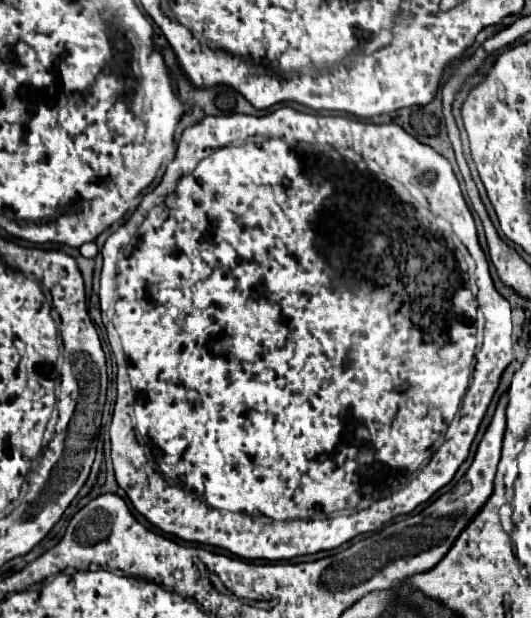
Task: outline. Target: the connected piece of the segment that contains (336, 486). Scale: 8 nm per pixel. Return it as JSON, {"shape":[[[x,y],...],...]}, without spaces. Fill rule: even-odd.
{"shape":[[[282,107],[282,109],[276,109],[276,111],[272,111],[272,113],[268,113],[268,115],[264,115],[264,117],[254,117],[254,115],[242,115],[242,113],[230,113],[230,115],[218,115],[218,117],[216,117],[216,115],[208,115],[208,117],[204,117],[204,119],[202,119],[202,121],[200,121],[200,123],[196,123],[196,125],[192,125],[192,127],[186,127],[186,129],[184,129],[184,133],[182,133],[182,137],[180,137],[180,143],[178,143],[178,151],[176,151],[176,159],[174,159],[174,161],[172,161],[172,163],[170,163],[170,165],[168,165],[168,169],[166,169],[166,175],[164,175],[164,177],[162,177],[162,181],[160,181],[160,185],[158,185],[158,187],[156,187],[156,189],[154,189],[154,191],[152,191],[152,193],[148,193],[148,195],[144,195],[144,197],[142,197],[142,203],[140,203],[140,207],[138,207],[138,209],[136,209],[136,211],[134,211],[134,213],[132,213],[132,217],[130,217],[130,219],[128,219],[128,221],[126,221],[126,223],[124,223],[124,225],[120,225],[120,227],[118,227],[118,229],[116,229],[116,231],[114,231],[114,233],[112,233],[112,235],[110,235],[110,237],[108,237],[108,239],[106,239],[106,243],[104,243],[104,247],[102,247],[102,255],[104,255],[104,265],[102,265],[102,279],[100,279],[100,309],[102,309],[102,321],[104,321],[104,327],[106,327],[106,331],[108,331],[108,339],[110,339],[110,347],[112,347],[112,353],[114,353],[114,357],[116,357],[116,363],[118,363],[118,375],[116,375],[116,389],[118,389],[118,399],[116,399],[116,405],[114,405],[114,417],[112,417],[112,425],[110,425],[110,441],[112,441],[112,463],[114,463],[114,471],[116,471],[116,481],[118,481],[118,485],[120,485],[120,487],[122,487],[122,489],[124,489],[124,491],[126,491],[126,495],[128,495],[128,497],[130,497],[130,501],[132,501],[132,505],[134,505],[134,507],[136,507],[136,509],[138,509],[138,513],[142,513],[142,515],[144,515],[144,517],[146,517],[146,519],[148,519],[148,521],[150,521],[150,523],[152,523],[152,525],[156,525],[156,527],[158,527],[158,529],[162,529],[162,531],[164,531],[164,533],[170,533],[170,535],[176,535],[176,537],[180,537],[180,539],[184,539],[184,541],[196,541],[196,543],[204,543],[204,545],[212,545],[212,547],[220,547],[220,549],[226,549],[226,551],[230,551],[230,553],[234,553],[234,555],[238,555],[238,557],[244,557],[244,559],[270,559],[270,561],[278,561],[278,559],[284,559],[284,557],[286,557],[286,559],[292,559],[292,557],[298,557],[298,555],[308,555],[308,553],[318,553],[318,551],[326,551],[326,549],[334,549],[334,547],[338,547],[338,545],[342,545],[342,543],[344,543],[344,541],[348,541],[348,539],[352,539],[352,537],[356,537],[356,535],[362,535],[362,533],[368,533],[368,531],[376,531],[376,529],[380,529],[380,527],[382,527],[382,525],[384,525],[384,523],[388,523],[388,521],[392,521],[392,519],[394,519],[394,517],[398,517],[398,515],[406,515],[406,513],[410,513],[410,511],[414,511],[414,509],[416,509],[416,507],[418,507],[418,505],[420,505],[420,503],[424,503],[424,501],[428,501],[428,499],[430,499],[430,497],[432,497],[432,495],[434,495],[434,493],[436,493],[436,491],[438,491],[438,489],[442,489],[442,487],[444,487],[444,485],[448,485],[448,483],[450,483],[450,481],[452,481],[452,477],[454,477],[454,473],[456,473],[456,471],[458,471],[458,467],[460,467],[460,465],[462,465],[462,461],[464,461],[464,459],[466,459],[466,457],[468,457],[468,451],[470,451],[470,445],[472,445],[472,439],[474,439],[474,435],[476,435],[476,429],[478,429],[478,427],[480,427],[480,421],[482,421],[482,417],[484,417],[484,413],[486,413],[486,409],[488,409],[488,405],[490,405],[490,401],[492,401],[492,395],[494,395],[494,391],[496,391],[496,387],[498,387],[498,379],[500,379],[500,375],[498,375],[498,373],[502,373],[502,371],[504,371],[504,369],[506,369],[506,367],[508,367],[508,365],[510,365],[510,361],[512,361],[512,319],[510,319],[510,303],[508,303],[508,301],[506,301],[506,299],[504,299],[504,297],[502,297],[502,295],[500,295],[500,293],[498,293],[498,289],[496,289],[496,285],[494,285],[494,281],[492,281],[492,275],[490,275],[490,269],[488,269],[488,259],[486,259],[486,255],[484,255],[484,251],[482,251],[482,247],[480,247],[480,243],[478,243],[478,235],[477,235],[477,234],[476,234],[476,233],[477,233],[477,229],[476,229],[476,223],[475,223],[475,221],[474,221],[474,217],[472,217],[472,213],[470,213],[470,209],[468,209],[468,205],[466,205],[466,201],[464,201],[464,195],[462,195],[462,191],[460,191],[460,185],[458,185],[458,179],[456,179],[456,175],[454,175],[454,171],[452,171],[452,167],[450,167],[450,163],[448,163],[448,161],[446,161],[446,157],[442,157],[442,155],[438,155],[438,153],[436,153],[436,151],[434,151],[434,149],[430,149],[430,147],[428,147],[428,145],[422,145],[422,143],[420,143],[420,141],[416,141],[416,139],[414,139],[414,137],[412,137],[412,135],[410,135],[410,133],[406,133],[406,131],[404,131],[404,129],[402,129],[402,127],[398,127],[398,125],[396,125],[396,123],[388,123],[388,125],[372,125],[372,123],[362,123],[362,121],[356,121],[356,119],[350,119],[350,117],[342,117],[342,116],[340,116],[340,115],[336,115],[336,116],[334,116],[334,115],[308,115],[308,113],[300,113],[300,111],[294,111],[294,109],[290,109],[290,107]],[[458,239],[460,239],[460,241],[462,241],[462,243],[464,243],[464,245],[466,245],[466,249],[468,249],[468,251],[470,251],[470,255],[472,255],[472,259],[474,259],[474,261],[476,261],[476,271],[474,271],[474,275],[472,275],[472,273],[470,273],[470,271],[468,271],[468,263],[466,263],[466,259],[464,259],[464,255],[462,255],[462,245],[460,245],[460,241],[458,241]],[[478,305],[480,305],[480,309],[482,309],[482,313],[484,313],[484,319],[486,319],[486,327],[484,327],[484,341],[482,341],[482,345],[480,345],[480,349],[478,349],[478,353],[476,353],[476,369],[474,369],[474,375],[472,375],[472,383],[470,383],[470,385],[468,385],[468,377],[470,377],[470,363],[472,363],[472,357],[474,357],[474,351],[476,351],[476,331],[478,331],[478,329],[476,329],[476,319],[478,319]],[[486,369],[494,369],[494,381],[490,381],[490,373],[486,373]],[[460,403],[462,403],[462,409],[460,409],[460,419],[458,419],[458,425],[456,425],[456,427],[452,427],[452,429],[450,429],[450,431],[448,431],[448,425],[450,425],[450,423],[452,423],[452,419],[454,419],[454,415],[456,415],[456,411],[458,411],[458,407],[460,407]],[[130,407],[132,407],[132,413],[134,413],[134,415],[136,415],[136,429],[134,429],[134,425],[132,425],[132,413],[130,413]],[[140,441],[142,441],[142,443],[144,443],[144,445],[150,445],[150,449],[152,449],[152,453],[154,453],[154,461],[156,461],[156,463],[158,463],[158,471],[156,471],[156,469],[154,469],[154,467],[146,467],[146,455],[144,455],[144,447],[142,447],[142,443],[140,443]],[[426,459],[430,459],[430,461],[428,461],[428,463],[426,463],[426,465],[424,465],[424,469],[422,469],[422,471],[418,471],[418,467],[420,467],[420,465],[422,465],[422,463],[424,463],[424,461],[426,461]],[[392,471],[394,471],[394,473],[398,473],[398,475],[396,475],[396,479],[398,479],[398,483],[402,483],[402,481],[410,481],[410,475],[414,475],[414,473],[416,473],[416,471],[418,471],[418,473],[416,473],[416,475],[414,475],[414,479],[412,479],[412,481],[410,481],[410,483],[406,483],[406,485],[404,485],[404,487],[402,487],[402,489],[400,489],[400,491],[394,491],[394,493],[392,493],[392,485],[390,485],[390,483],[392,483],[392,481],[386,481],[386,473],[392,473]],[[380,489],[382,489],[382,495],[386,495],[386,497],[382,497],[382,499],[378,499],[378,501],[374,501],[374,503],[372,503],[372,505],[370,505],[370,507],[366,507],[366,509],[362,509],[362,511],[356,511],[356,513],[354,513],[354,515],[334,515],[334,517],[332,517],[332,513],[336,513],[336,511],[340,511],[340,509],[354,509],[354,507],[358,507],[358,505],[360,505],[360,501],[362,501],[362,499],[364,499],[364,497],[366,497],[366,493],[370,493],[370,495],[374,495],[374,497],[378,497],[378,491],[380,491]],[[298,511],[302,511],[302,513],[304,513],[304,511],[306,511],[306,513],[308,513],[308,515],[310,515],[310,517],[306,517],[306,521],[274,521],[274,517],[298,517],[298,515],[296,515],[296,513],[298,513]]]}

